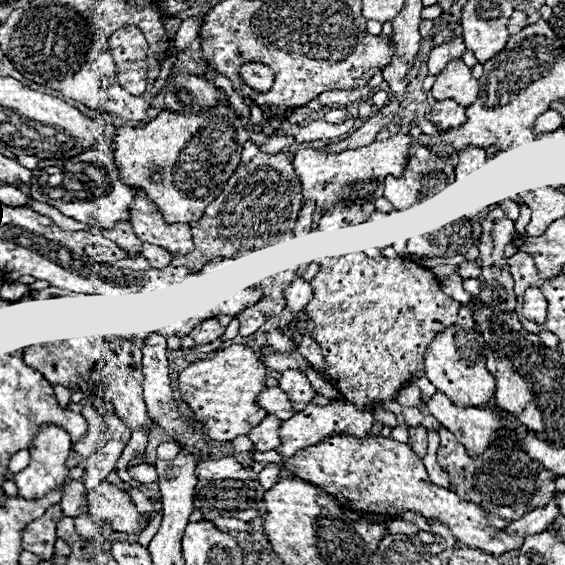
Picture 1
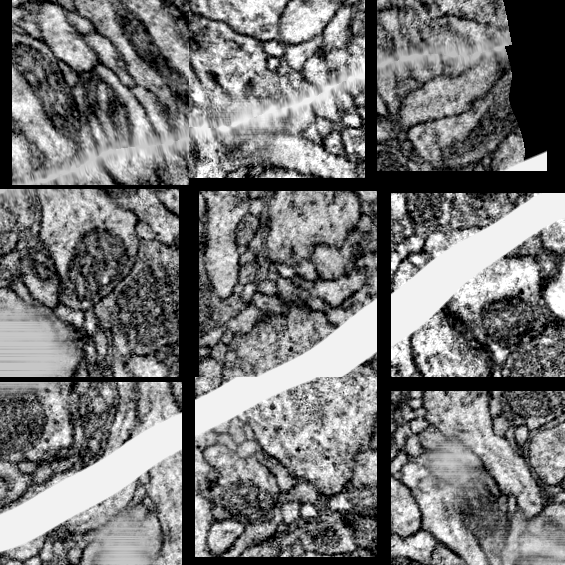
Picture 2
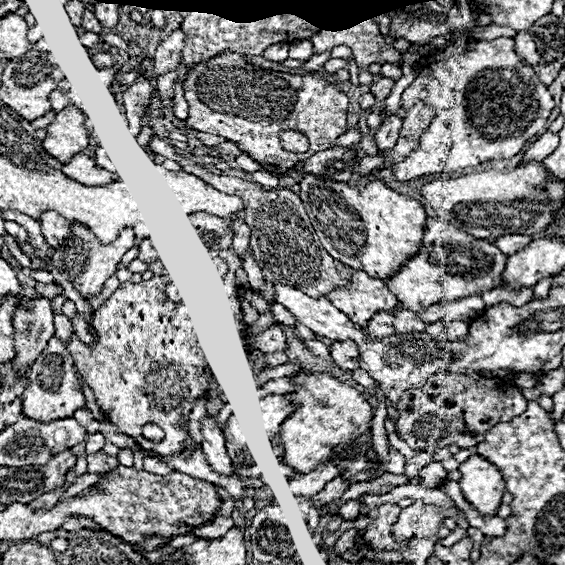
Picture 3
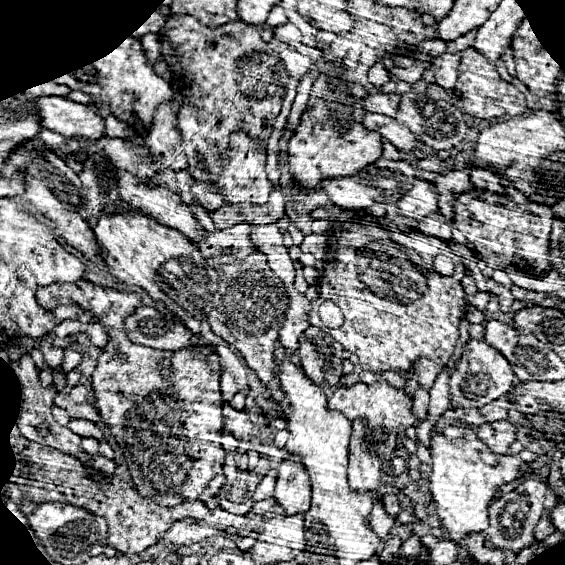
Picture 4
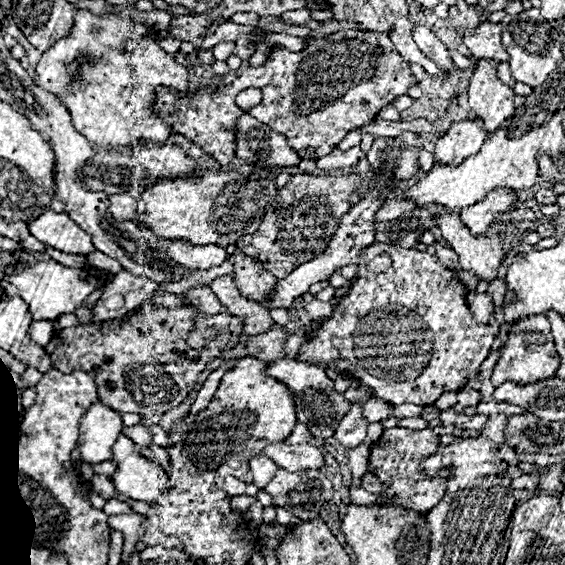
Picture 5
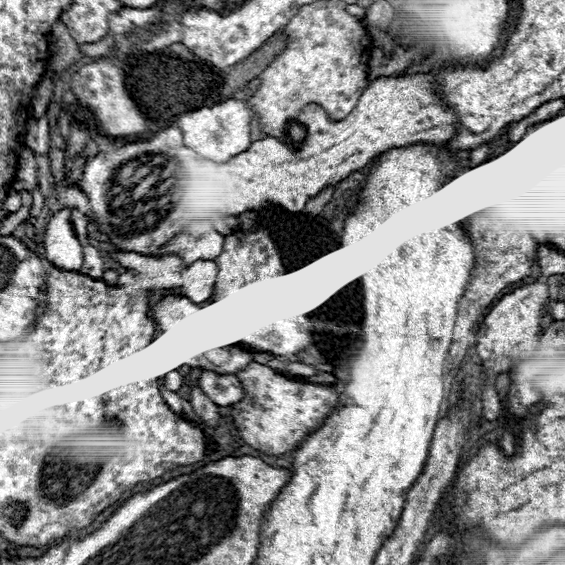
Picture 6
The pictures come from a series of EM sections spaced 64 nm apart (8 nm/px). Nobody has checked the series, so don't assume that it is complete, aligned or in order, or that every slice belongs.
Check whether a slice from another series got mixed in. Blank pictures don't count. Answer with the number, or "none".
6

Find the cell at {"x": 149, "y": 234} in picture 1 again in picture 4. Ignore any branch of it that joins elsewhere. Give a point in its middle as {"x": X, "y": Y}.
{"x": 234, "y": 241}

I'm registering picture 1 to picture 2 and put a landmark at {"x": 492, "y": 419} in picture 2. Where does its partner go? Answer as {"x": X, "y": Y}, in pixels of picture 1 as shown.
{"x": 423, "y": 517}

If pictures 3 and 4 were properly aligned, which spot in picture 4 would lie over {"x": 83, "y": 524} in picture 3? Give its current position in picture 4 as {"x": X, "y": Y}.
{"x": 558, "y": 267}

